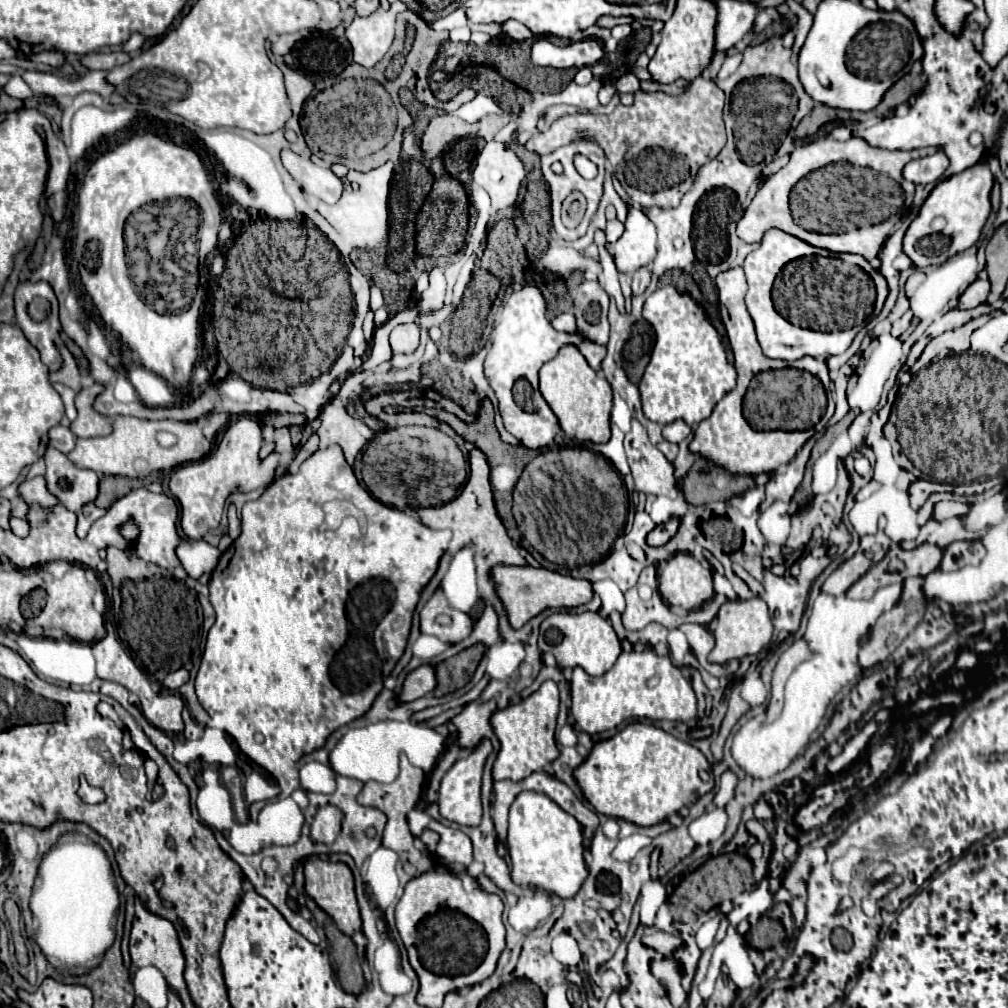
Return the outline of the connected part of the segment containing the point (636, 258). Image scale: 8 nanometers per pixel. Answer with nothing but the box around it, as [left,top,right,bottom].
[611,204,657,274]

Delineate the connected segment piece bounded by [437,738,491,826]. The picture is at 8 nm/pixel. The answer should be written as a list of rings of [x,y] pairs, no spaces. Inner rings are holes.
[[[483,738],[473,750],[467,752],[467,756],[457,760],[447,770],[437,792],[439,794],[437,806],[443,818],[457,822],[457,824],[465,824],[465,826],[479,826],[481,822],[481,774],[483,774],[483,766],[489,754],[491,754],[491,742]]]

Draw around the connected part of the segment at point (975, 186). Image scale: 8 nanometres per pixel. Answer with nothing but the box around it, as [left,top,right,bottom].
[903,154,995,268]

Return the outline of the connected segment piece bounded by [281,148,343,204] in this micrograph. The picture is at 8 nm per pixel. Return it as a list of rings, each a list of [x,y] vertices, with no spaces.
[[[285,148],[281,152],[281,160],[283,160],[283,166],[289,170],[289,174],[295,178],[295,182],[307,194],[313,194],[315,198],[319,198],[327,204],[335,204],[341,198],[343,184],[329,168],[317,166],[315,162],[301,158],[299,154],[295,154],[289,148]]]

